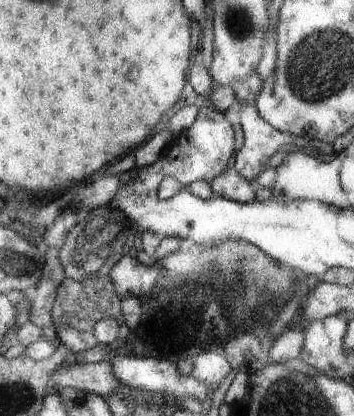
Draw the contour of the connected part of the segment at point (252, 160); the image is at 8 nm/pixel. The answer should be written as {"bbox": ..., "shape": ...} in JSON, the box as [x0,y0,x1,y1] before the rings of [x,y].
{"bbox":[230,101,321,186],"shape":[[[247,101],[241,103],[237,102],[236,104],[239,115],[239,124],[243,132],[243,144],[241,148],[234,153],[231,159],[230,168],[237,171],[240,176],[243,176],[252,185],[256,186],[255,178],[263,169],[265,169],[269,157],[271,157],[283,143],[285,143],[285,145],[287,145],[287,143],[293,143],[293,145],[297,145],[299,149],[309,147],[307,151],[315,151],[315,153],[321,151],[321,143],[315,141],[315,139],[293,137],[293,134],[291,133],[280,132],[277,131],[277,129],[273,129],[269,123],[263,121],[263,119],[257,115],[254,106],[247,103]]]}

